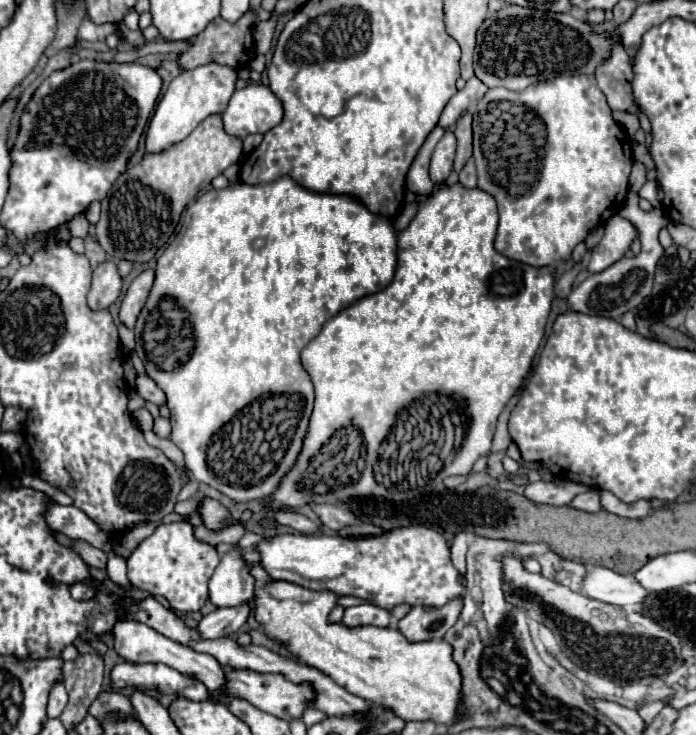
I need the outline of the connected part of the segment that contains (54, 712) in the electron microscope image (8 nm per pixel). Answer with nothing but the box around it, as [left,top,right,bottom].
[48,682,68,718]

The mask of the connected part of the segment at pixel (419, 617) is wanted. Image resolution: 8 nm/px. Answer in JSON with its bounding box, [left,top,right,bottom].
[398,598,462,642]

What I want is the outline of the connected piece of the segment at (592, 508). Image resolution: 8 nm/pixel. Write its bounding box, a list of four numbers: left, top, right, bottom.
[570,488,600,512]

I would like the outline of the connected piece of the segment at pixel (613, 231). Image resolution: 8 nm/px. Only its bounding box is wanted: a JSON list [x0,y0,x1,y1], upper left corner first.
[588,214,638,272]

